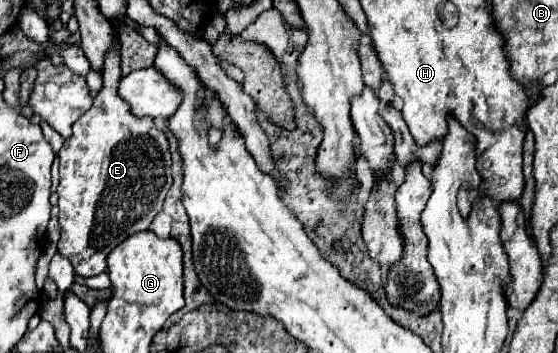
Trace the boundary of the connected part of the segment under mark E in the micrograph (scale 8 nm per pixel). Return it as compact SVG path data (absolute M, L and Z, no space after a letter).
M113 49L105 59L103 69L103 89L93 99L93 107L81 115L73 125L73 135L65 139L59 151L59 173L61 183L57 187L59 195L59 225L61 239L57 251L67 257L81 277L93 277L107 269L107 255L125 237L137 231L149 229L153 217L161 211L163 199L171 187L171 153L167 135L155 127L151 117L135 117L129 105L119 97L117 85L121 79L121 57Z

